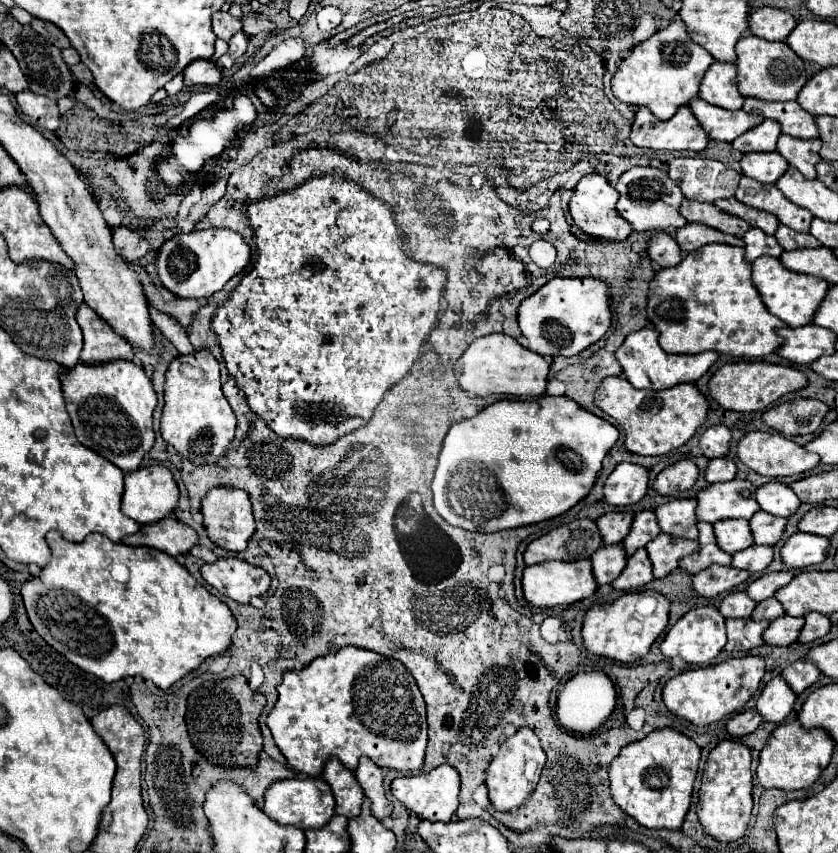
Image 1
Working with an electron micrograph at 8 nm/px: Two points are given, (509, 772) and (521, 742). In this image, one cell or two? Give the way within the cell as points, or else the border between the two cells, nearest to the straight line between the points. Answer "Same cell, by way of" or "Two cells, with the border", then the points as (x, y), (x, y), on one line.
Same cell, by way of (518, 757)

